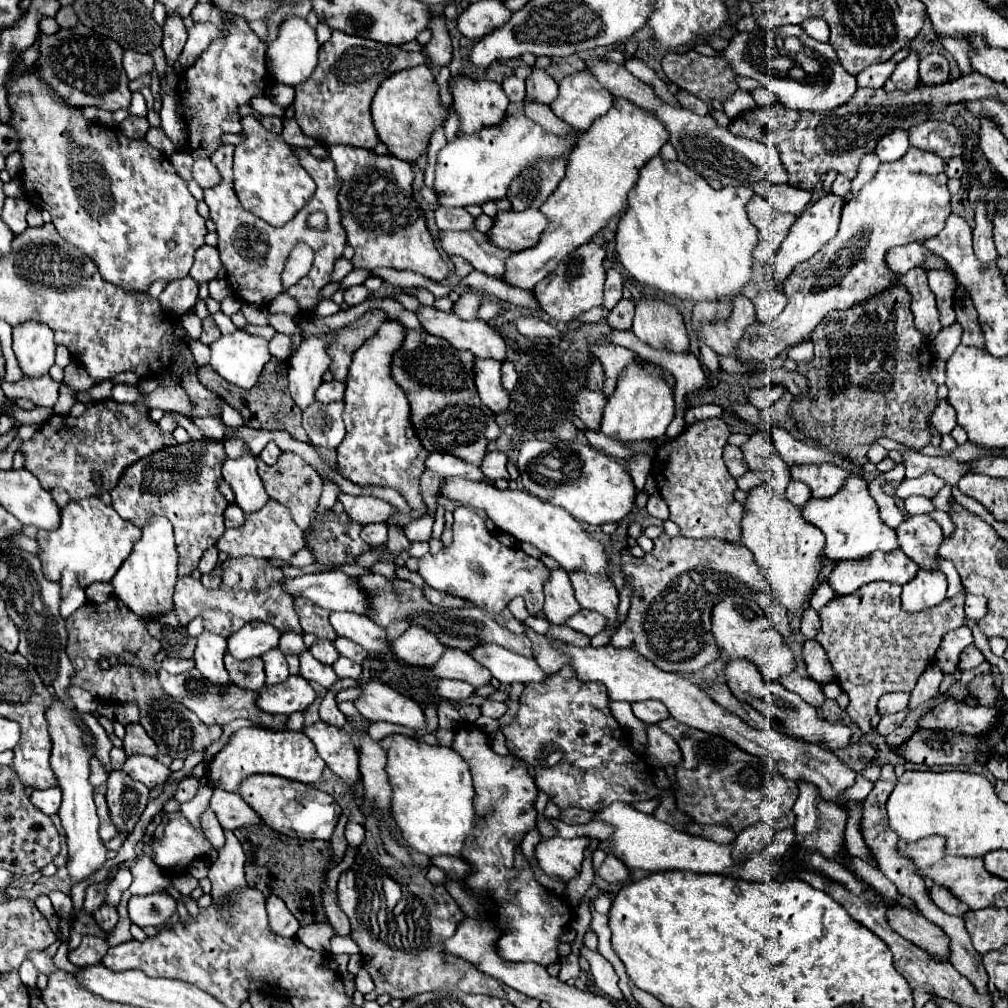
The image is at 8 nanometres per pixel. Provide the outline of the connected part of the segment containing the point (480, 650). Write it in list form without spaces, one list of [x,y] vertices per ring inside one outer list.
[[[498,644],[478,646],[470,652],[470,656],[474,656],[482,666],[486,666],[490,670],[490,674],[502,684],[546,682],[546,676],[550,676],[538,666],[536,660],[518,656],[510,650],[504,650]]]

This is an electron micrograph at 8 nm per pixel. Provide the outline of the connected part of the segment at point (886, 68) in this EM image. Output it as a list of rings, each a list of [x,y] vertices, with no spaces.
[[[884,62],[884,64],[878,64],[878,66],[868,66],[866,70],[862,70],[860,76],[856,76],[858,80],[858,86],[864,86],[864,88],[882,88],[884,82],[888,80],[888,76],[892,74],[896,62]]]

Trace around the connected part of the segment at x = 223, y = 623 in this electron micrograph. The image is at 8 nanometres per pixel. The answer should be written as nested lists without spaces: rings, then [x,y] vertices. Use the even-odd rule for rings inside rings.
[[[228,558],[228,568],[222,574],[222,586],[218,590],[208,590],[200,580],[178,578],[176,582],[176,612],[180,624],[188,624],[198,614],[204,616],[204,628],[212,630],[224,638],[238,632],[244,624],[260,620],[276,626],[280,632],[300,632],[300,622],[292,606],[292,598],[280,588],[284,574],[266,560],[258,558]]]

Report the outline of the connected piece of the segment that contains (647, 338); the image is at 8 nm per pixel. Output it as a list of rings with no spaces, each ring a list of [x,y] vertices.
[[[664,300],[636,302],[636,316],[632,332],[654,350],[668,350],[676,354],[688,352],[688,336],[680,312]]]

